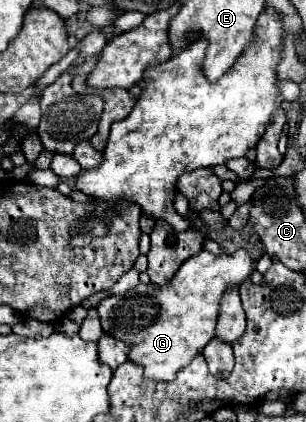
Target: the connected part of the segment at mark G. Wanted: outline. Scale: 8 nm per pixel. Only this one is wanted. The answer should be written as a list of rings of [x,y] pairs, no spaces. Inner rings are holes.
[[[237,249],[231,255],[213,255],[209,251],[201,251],[199,255],[187,259],[173,275],[173,279],[163,287],[155,289],[153,283],[147,285],[139,283],[135,289],[129,289],[123,295],[111,295],[103,299],[97,307],[103,331],[109,331],[115,339],[123,339],[133,345],[129,351],[129,359],[143,365],[145,375],[149,379],[173,381],[177,371],[183,369],[197,353],[201,353],[203,347],[215,337],[221,297],[227,293],[229,287],[237,287],[243,281],[247,281],[251,273],[253,273],[253,259],[245,249]]]

